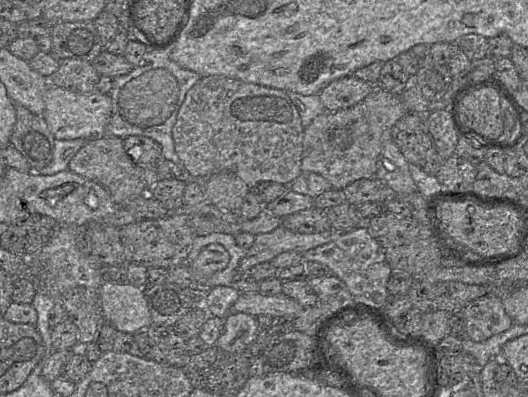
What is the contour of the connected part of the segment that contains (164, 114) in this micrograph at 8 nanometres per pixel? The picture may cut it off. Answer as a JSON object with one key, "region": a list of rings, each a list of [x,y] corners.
{"region":[[[172,45],[164,49],[149,49],[144,54],[141,65],[125,75],[114,77],[114,85],[109,96],[112,112],[106,125],[105,135],[125,138],[145,136],[161,146],[162,159],[172,161],[183,169],[172,136],[172,129],[186,93],[202,77],[194,71],[179,66],[170,58]]]}

